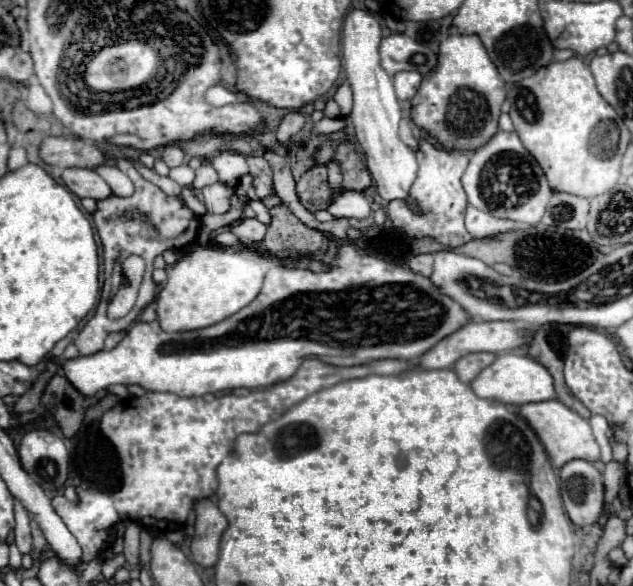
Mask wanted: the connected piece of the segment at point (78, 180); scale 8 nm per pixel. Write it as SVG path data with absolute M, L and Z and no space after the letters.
M66 168L60 178L64 186L78 198L90 196L94 200L102 200L112 194L110 186L90 168Z

